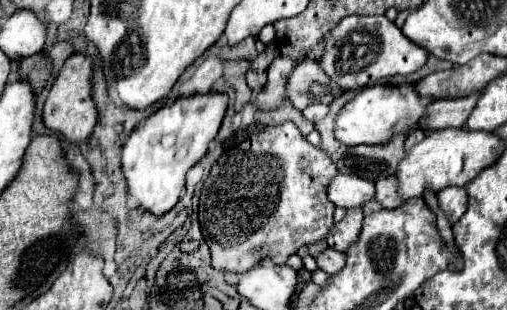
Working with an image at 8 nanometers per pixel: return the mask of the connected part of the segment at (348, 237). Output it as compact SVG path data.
M361 206L349 208L345 218L329 230L329 236L327 236L329 248L339 250L339 252L347 250L357 240L359 230L361 230L361 222L363 222L363 208Z

